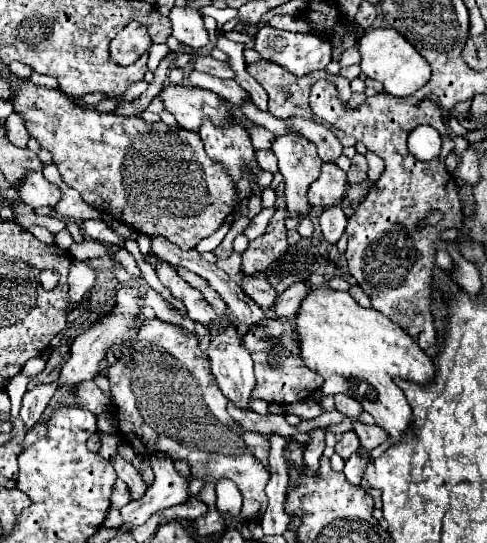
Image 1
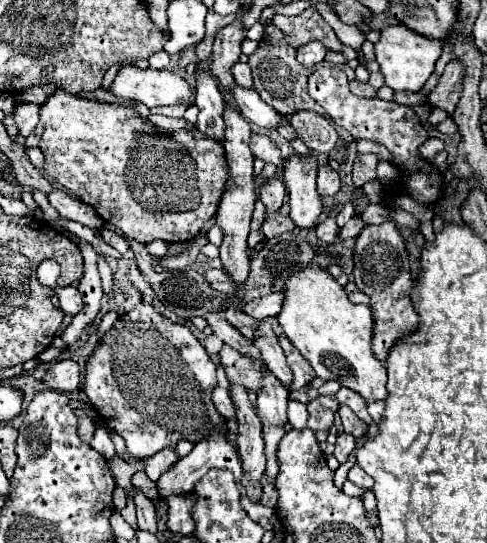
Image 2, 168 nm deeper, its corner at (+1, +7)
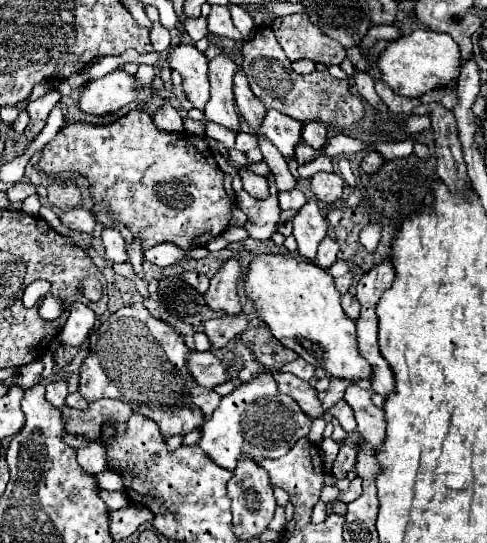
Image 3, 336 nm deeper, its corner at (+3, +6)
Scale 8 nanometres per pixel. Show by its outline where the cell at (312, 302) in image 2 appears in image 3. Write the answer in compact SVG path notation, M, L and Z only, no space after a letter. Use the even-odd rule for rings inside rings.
M262 254L252 260L244 290L248 298L256 304L258 316L270 328L272 336L280 340L286 348L302 356L308 364L322 366L330 378L340 378L340 380L350 380L350 382L372 380L372 366L358 352L356 324L344 314L340 306L340 292L336 290L334 278L330 276L328 270L322 270L320 266L310 264L310 262L298 262L294 258Z

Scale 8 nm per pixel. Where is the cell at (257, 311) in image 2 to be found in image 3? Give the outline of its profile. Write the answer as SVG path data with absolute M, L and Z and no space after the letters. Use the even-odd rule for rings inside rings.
M240 312L236 316L222 316L222 318L216 318L216 320L208 320L204 324L204 332L206 336L210 338L210 344L214 348L224 348L232 338L236 338L240 332L246 330L246 314Z

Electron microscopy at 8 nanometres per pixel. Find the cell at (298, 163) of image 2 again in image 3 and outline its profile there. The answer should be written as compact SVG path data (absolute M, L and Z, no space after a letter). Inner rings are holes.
M308 200L294 216L294 238L298 242L298 252L306 258L316 258L316 248L326 236L328 222L320 214L316 200Z

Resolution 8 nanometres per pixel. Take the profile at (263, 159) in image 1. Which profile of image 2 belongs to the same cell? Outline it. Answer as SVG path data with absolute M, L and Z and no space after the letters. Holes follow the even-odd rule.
M252 135L250 137L250 151L252 151L254 157L258 157L258 159L262 159L266 163L272 163L276 167L283 164L279 148L266 135Z

